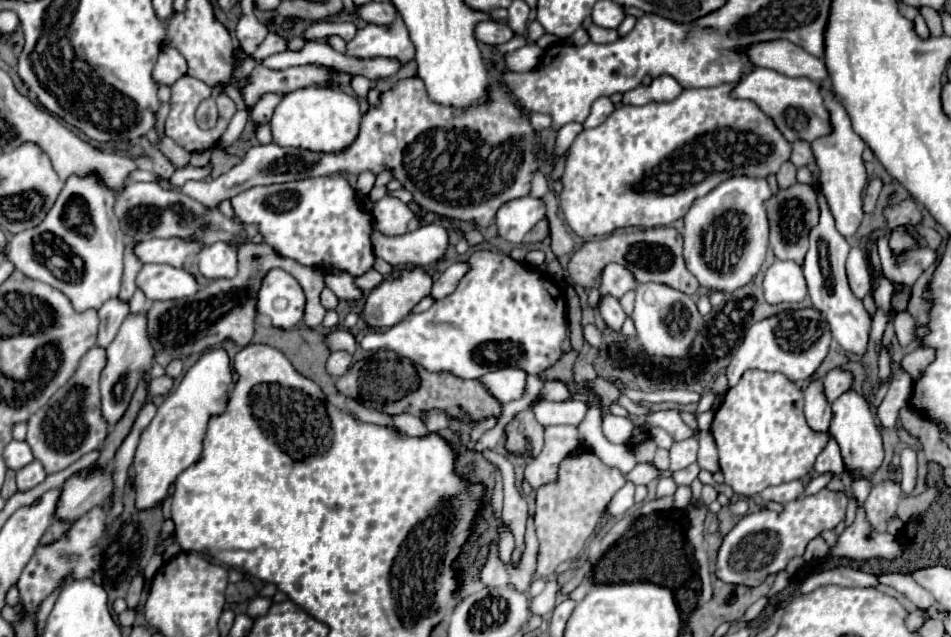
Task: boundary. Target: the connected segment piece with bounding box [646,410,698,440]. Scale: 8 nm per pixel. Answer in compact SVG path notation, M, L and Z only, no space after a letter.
M658 410L654 414L650 414L646 418L646 422L650 426L658 426L664 428L674 440L686 440L686 438L694 438L698 432L694 432L690 426L686 426L676 410Z

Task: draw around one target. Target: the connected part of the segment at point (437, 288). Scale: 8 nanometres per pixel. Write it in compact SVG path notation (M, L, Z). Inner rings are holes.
M456 262L456 264L452 264L450 268L446 268L446 270L436 278L430 296L432 296L434 300L446 298L448 294L452 294L452 292L456 290L456 282L460 282L460 278L462 278L466 272L468 272L468 264L466 264L466 262Z

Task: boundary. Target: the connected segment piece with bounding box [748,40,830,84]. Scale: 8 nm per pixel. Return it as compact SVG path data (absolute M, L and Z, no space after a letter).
M776 40L776 42L762 42L748 48L748 56L756 66L772 68L786 76L806 76L818 84L828 82L828 70L822 58L808 54L804 48Z

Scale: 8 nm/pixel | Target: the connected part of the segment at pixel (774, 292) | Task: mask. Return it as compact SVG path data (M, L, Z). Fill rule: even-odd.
M776 260L764 276L764 296L770 304L800 302L808 294L802 268L792 260Z

